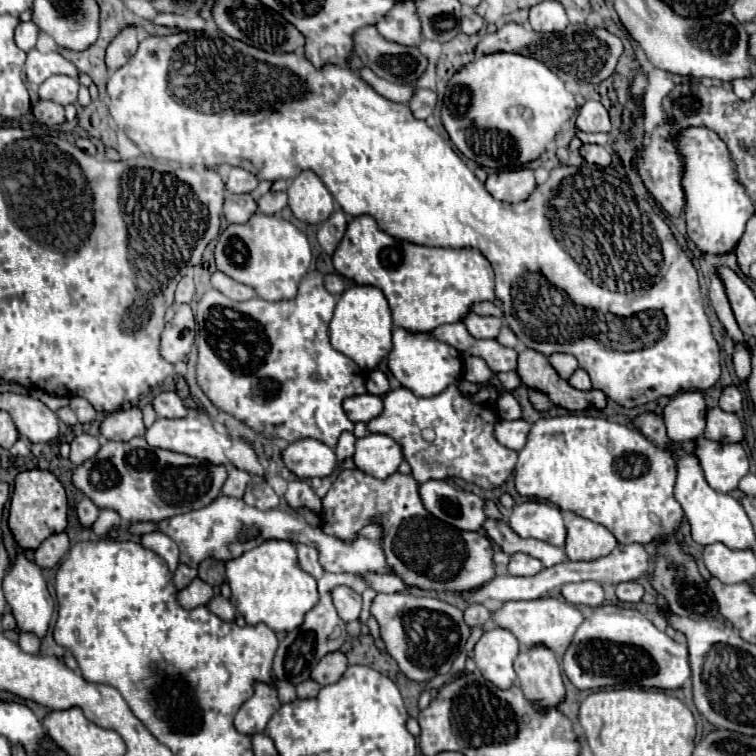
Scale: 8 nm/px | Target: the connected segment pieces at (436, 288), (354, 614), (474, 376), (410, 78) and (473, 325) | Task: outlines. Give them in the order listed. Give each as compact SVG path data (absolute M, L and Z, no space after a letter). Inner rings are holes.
M371 216L349 222L345 238L333 254L335 270L363 286L379 288L391 308L395 326L411 332L431 332L441 324L459 322L475 302L495 300L493 268L483 254L467 248L431 248L397 240L377 228Z
M337 586L333 592L333 604L341 616L343 622L351 622L357 620L361 614L361 594L357 594L355 590L351 590L349 586Z
M475 356L465 358L465 380L485 386L485 384L491 382L493 376L495 374L489 370L489 366L485 366L485 360L475 358Z
M375 26L355 32L355 52L363 60L363 66L371 68L379 78L397 84L413 86L427 70L427 58L419 48L389 42Z
M469 312L463 318L463 324L469 330L469 334L473 334L473 338L481 338L481 340L495 338L499 334L501 326L503 326L501 318L497 318L497 316L477 316L475 312Z

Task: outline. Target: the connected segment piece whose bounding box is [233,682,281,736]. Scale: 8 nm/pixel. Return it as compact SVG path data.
M257 682L253 688L255 688L255 694L239 708L235 722L233 722L235 728L245 736L255 736L255 734L263 732L269 718L281 706L275 686Z

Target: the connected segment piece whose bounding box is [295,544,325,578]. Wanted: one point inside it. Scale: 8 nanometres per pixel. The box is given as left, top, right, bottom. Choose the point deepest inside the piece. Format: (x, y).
(308, 558)

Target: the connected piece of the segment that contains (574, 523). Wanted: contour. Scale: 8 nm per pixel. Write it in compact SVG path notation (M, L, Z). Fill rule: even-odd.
M571 516L567 522L565 554L569 560L591 562L593 558L603 558L617 546L615 536L601 524L595 524L581 516Z

